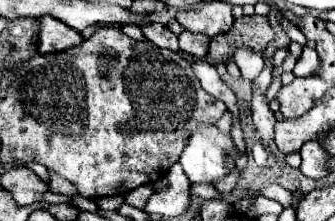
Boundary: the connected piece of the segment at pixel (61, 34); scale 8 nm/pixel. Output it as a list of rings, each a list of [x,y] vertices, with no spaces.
[[[39,16],[39,52],[47,54],[47,52],[61,52],[65,48],[77,46],[83,38],[77,30],[65,26],[61,20],[53,18],[53,16]]]

